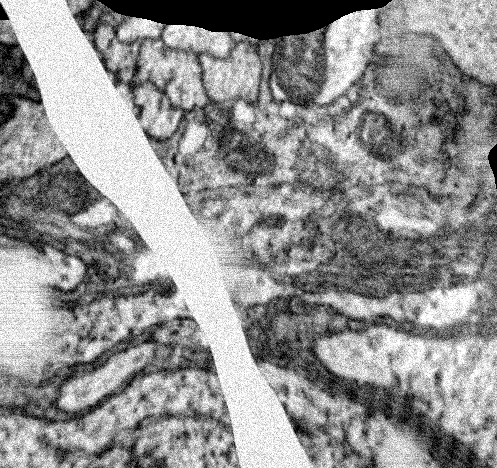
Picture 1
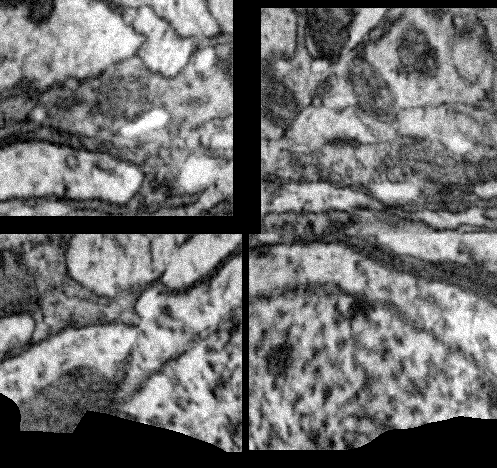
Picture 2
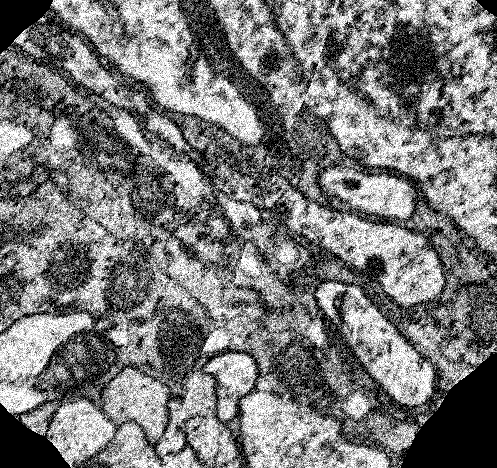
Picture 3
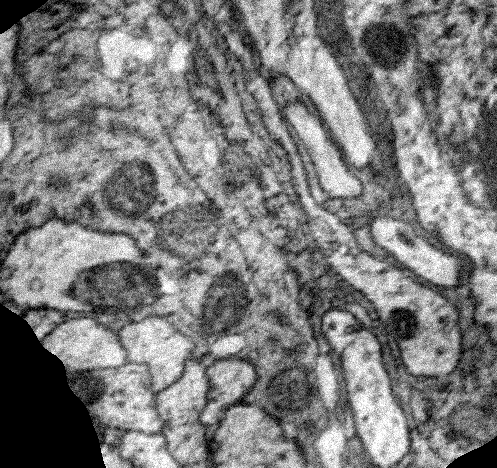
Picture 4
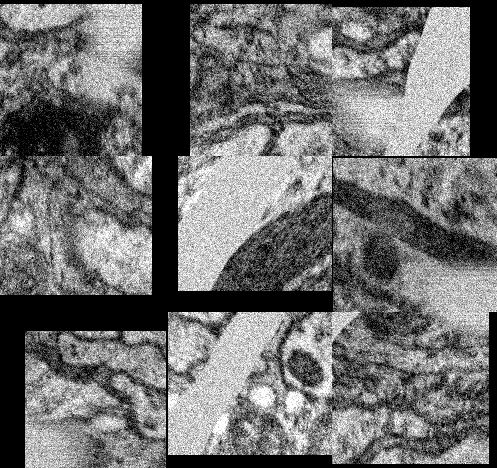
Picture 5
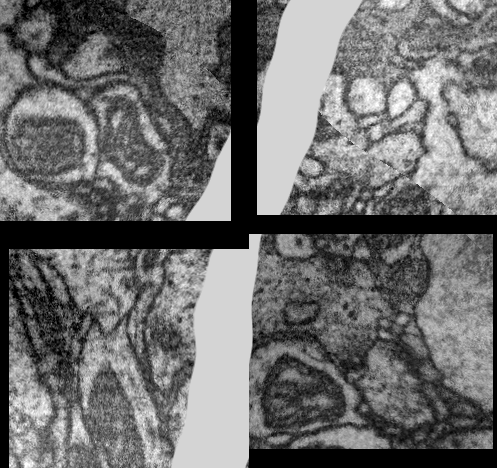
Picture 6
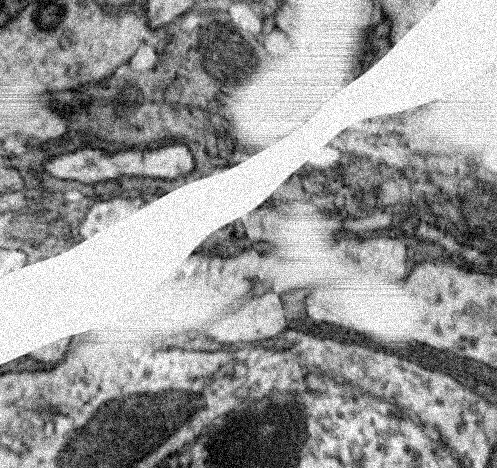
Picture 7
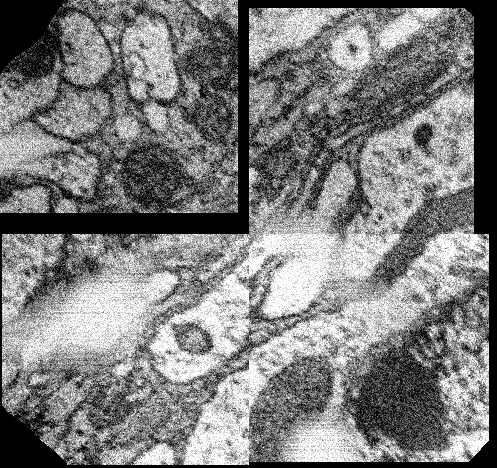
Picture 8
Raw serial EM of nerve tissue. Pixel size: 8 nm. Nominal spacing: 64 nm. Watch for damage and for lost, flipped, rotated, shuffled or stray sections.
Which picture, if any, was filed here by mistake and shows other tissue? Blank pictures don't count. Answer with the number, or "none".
6

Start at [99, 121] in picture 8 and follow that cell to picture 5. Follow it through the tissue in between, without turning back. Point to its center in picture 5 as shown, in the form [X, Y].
[173, 344]

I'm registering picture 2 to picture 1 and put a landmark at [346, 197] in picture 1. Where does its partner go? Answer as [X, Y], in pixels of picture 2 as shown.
[405, 119]

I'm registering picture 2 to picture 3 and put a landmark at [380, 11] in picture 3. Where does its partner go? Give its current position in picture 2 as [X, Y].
[339, 384]

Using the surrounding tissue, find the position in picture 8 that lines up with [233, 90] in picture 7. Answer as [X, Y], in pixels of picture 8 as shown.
[178, 192]

